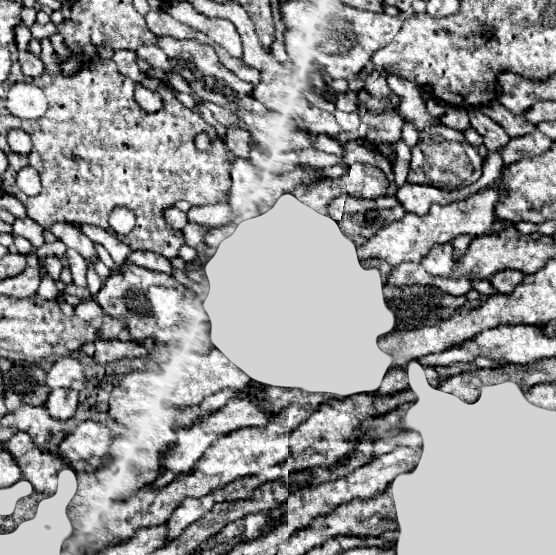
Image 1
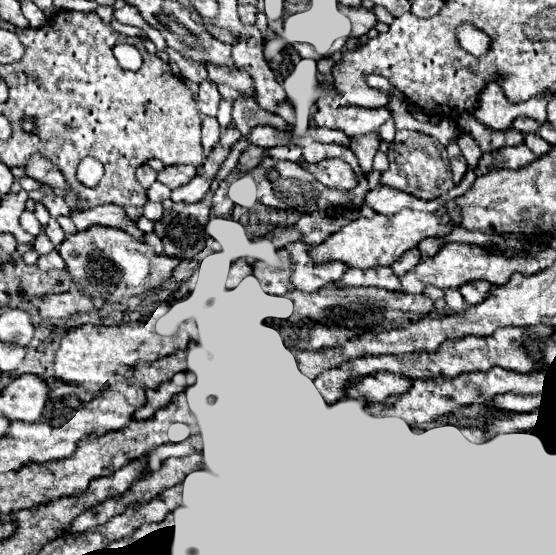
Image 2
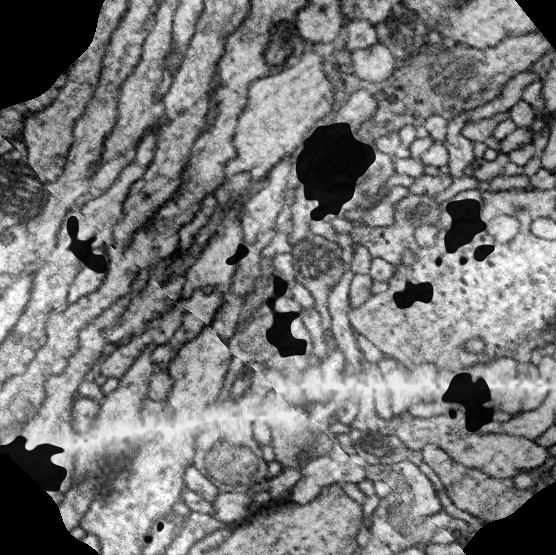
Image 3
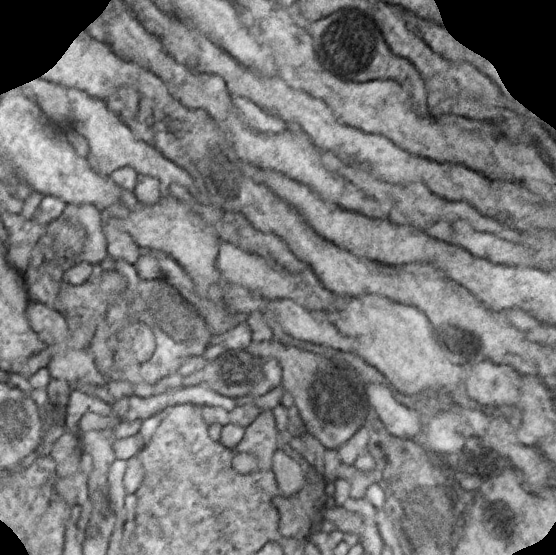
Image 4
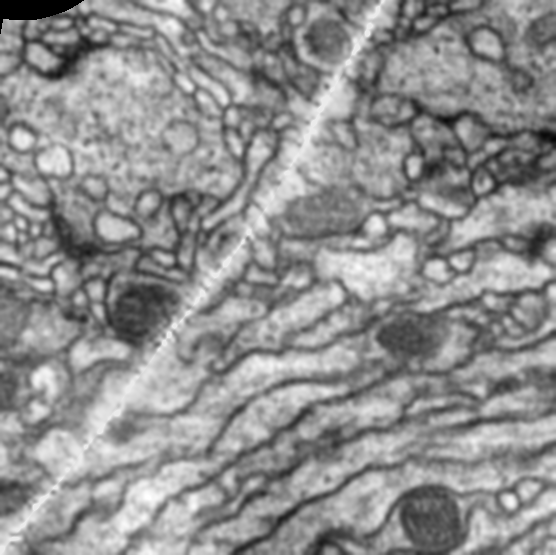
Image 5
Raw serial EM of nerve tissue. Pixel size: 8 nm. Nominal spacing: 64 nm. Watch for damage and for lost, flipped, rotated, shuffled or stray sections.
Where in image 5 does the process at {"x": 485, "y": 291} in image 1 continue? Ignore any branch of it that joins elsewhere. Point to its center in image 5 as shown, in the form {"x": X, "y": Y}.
{"x": 512, "y": 328}

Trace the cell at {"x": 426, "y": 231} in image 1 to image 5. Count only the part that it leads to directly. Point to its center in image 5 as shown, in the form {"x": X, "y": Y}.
{"x": 383, "y": 273}

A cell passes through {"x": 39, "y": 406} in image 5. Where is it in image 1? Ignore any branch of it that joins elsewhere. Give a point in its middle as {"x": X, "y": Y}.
{"x": 62, "y": 404}

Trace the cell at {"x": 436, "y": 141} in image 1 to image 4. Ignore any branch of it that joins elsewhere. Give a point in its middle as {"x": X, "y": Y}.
{"x": 73, "y": 243}

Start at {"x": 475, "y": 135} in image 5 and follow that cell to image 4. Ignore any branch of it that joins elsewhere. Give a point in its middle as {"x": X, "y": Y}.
{"x": 20, "y": 256}

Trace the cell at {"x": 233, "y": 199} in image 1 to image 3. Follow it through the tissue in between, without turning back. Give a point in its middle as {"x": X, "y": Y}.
{"x": 371, "y": 354}

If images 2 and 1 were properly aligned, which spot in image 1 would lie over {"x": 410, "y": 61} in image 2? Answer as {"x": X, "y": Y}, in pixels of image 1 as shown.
{"x": 427, "y": 59}

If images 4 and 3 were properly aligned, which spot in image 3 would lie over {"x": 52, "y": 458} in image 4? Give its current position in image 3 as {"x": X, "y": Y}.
{"x": 422, "y": 448}

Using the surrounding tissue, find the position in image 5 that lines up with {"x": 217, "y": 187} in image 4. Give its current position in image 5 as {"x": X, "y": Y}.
{"x": 397, "y": 327}

